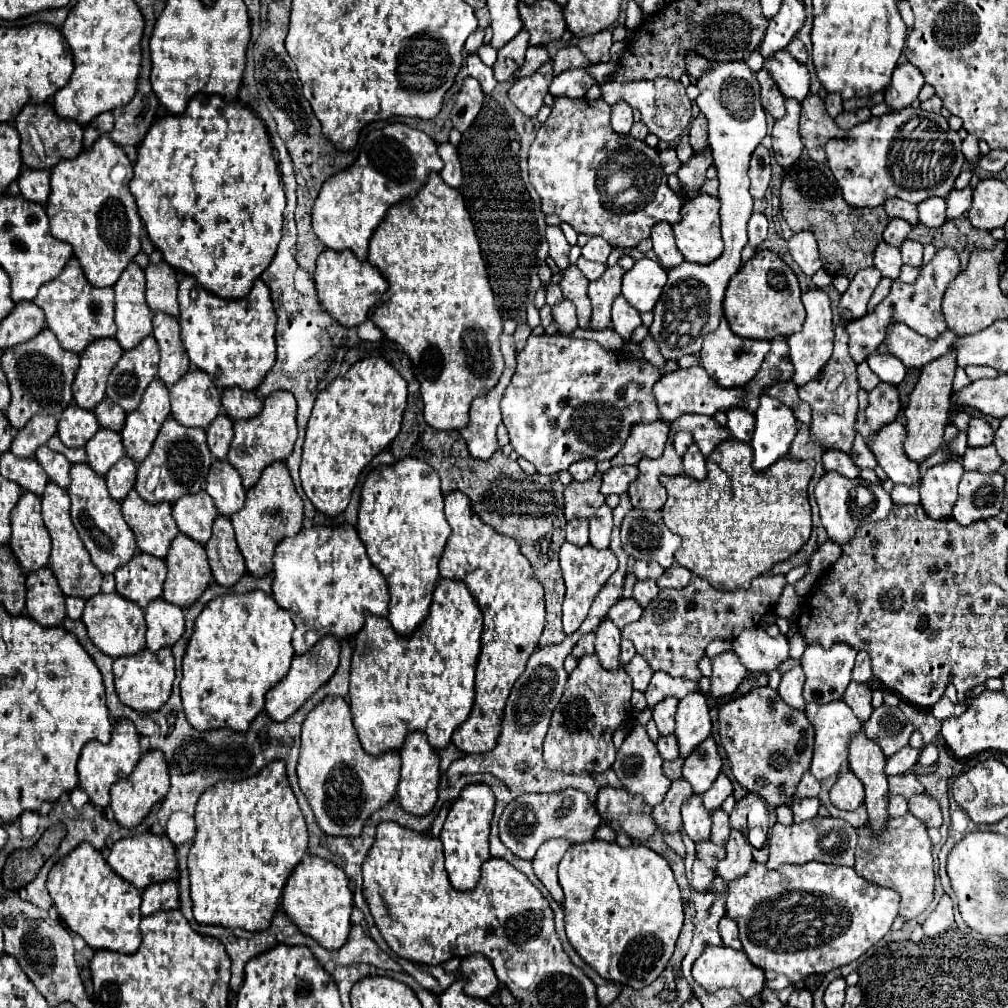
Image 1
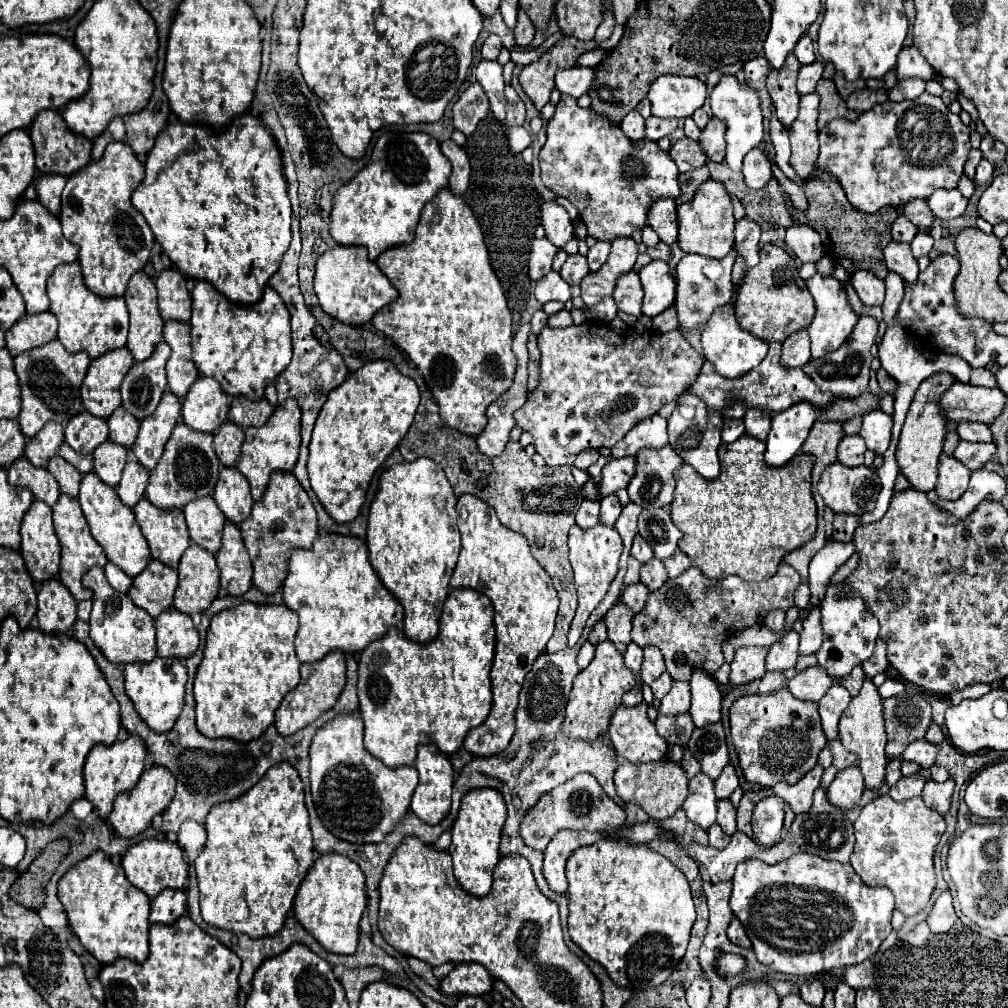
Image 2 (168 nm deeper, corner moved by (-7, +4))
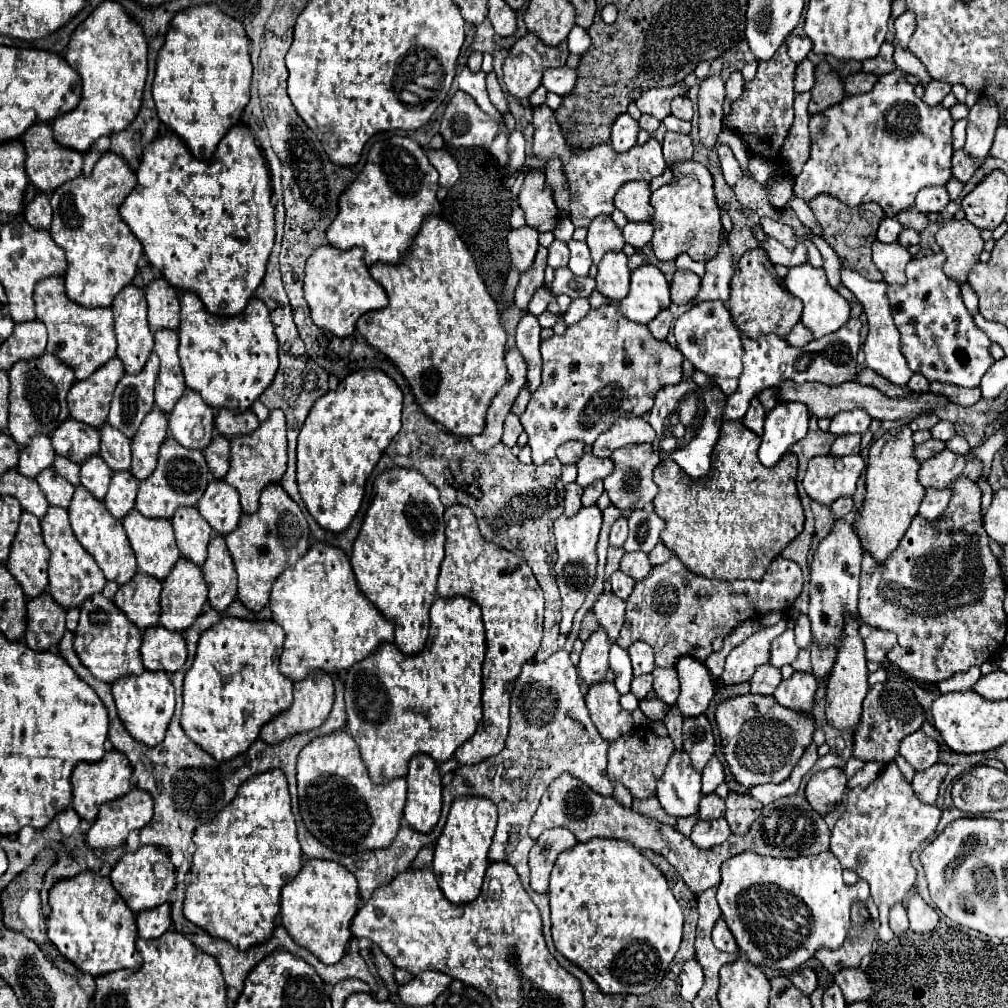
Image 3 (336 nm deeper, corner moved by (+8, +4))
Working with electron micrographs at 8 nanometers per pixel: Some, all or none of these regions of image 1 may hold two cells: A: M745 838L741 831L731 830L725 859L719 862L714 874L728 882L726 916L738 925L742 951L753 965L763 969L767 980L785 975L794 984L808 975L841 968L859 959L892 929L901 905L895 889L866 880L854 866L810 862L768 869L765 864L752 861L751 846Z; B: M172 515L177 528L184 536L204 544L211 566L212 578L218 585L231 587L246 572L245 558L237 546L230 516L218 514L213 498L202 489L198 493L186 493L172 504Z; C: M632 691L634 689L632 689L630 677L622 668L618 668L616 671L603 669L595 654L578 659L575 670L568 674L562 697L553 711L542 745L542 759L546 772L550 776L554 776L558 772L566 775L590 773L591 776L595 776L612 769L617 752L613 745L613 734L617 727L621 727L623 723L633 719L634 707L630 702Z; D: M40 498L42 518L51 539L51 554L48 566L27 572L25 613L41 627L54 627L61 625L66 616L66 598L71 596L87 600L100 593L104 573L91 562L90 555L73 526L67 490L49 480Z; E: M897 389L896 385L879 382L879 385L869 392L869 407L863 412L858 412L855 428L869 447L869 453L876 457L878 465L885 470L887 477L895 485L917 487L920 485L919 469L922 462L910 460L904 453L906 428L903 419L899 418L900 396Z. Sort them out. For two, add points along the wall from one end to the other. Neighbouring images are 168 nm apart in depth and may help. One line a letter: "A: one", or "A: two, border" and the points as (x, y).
A: two, border (751, 860), (748, 868), (741, 876), (727, 881)
B: two, border (218, 514), (213, 520), (211, 534), (204, 544)
C: one
D: two, border (48, 566), (57, 582), (65, 598)
E: two, border (899, 418), (890, 421), (878, 429), (869, 438), (869, 446)

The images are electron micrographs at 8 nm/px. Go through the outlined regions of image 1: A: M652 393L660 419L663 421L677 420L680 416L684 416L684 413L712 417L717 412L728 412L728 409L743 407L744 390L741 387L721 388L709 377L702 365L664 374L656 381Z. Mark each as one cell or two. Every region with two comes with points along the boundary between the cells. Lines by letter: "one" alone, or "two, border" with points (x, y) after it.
A: one

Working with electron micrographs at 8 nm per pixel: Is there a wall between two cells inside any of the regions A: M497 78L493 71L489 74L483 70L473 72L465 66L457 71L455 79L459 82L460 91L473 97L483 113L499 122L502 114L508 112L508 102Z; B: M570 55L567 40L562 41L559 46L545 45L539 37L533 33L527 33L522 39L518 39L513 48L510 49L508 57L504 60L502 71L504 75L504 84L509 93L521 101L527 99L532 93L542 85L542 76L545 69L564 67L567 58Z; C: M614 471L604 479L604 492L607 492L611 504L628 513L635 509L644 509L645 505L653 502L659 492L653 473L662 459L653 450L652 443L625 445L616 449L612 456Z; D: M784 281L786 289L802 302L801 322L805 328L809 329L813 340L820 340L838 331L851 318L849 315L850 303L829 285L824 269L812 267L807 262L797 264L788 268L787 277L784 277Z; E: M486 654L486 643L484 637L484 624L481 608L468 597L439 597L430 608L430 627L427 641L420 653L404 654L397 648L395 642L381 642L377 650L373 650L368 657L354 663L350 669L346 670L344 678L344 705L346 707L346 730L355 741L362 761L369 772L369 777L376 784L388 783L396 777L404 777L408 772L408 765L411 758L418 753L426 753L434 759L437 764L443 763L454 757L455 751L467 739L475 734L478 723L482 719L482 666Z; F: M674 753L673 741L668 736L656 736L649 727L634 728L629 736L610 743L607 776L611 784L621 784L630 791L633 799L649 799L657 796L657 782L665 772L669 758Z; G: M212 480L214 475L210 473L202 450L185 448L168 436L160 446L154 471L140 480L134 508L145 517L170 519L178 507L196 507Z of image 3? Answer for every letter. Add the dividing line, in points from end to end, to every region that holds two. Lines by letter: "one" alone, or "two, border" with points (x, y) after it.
A: two, border (486, 74), (485, 87), (487, 96), (502, 113)
B: one
C: one
D: one
E: one
F: one
G: one

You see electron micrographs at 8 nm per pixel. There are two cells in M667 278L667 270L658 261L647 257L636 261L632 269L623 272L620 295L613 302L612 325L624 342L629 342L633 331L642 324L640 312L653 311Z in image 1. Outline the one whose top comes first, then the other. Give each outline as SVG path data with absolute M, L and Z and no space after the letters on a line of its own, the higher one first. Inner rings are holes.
M644 257L623 272L620 294L638 312L653 311L667 278L667 270L658 261Z
M619 295L613 302L612 325L624 342L629 342L633 331L642 324L640 312L629 305L625 298Z

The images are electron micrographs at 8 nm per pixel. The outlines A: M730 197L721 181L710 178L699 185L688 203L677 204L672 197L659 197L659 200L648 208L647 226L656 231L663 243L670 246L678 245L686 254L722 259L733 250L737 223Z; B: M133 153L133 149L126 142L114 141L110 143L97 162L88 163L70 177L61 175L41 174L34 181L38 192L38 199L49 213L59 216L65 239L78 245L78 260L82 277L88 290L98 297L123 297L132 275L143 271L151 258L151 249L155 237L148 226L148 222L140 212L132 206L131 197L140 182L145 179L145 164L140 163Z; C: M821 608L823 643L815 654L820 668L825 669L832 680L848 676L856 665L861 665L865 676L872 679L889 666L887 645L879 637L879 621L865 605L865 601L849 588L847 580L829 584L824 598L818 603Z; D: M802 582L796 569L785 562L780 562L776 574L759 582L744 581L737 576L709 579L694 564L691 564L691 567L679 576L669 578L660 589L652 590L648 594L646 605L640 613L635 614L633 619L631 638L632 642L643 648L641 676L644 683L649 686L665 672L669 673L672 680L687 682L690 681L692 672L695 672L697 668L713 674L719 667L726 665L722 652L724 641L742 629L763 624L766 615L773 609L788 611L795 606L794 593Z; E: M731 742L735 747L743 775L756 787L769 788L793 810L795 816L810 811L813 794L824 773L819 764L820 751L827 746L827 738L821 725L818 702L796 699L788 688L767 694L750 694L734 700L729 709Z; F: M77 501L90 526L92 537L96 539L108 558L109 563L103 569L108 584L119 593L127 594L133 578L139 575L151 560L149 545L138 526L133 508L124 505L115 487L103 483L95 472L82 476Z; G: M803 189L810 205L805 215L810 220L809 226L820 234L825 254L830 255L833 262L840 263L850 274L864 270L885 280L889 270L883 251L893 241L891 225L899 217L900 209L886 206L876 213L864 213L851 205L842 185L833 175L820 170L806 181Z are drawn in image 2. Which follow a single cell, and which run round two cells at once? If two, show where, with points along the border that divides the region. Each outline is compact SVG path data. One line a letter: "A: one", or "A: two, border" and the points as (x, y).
A: two, border (677, 204), (675, 208), (677, 222), (676, 244)
B: two, border (67, 178), (60, 195), (59, 216)
C: two, border (878, 635), (875, 638), (871, 654), (861, 664)
D: two, border (643, 648), (646, 645), (654, 645), (661, 653), (667, 671)
E: two, border (818, 764), (794, 784), (781, 781), (771, 788)
F: two, border (109, 562), (115, 564), (132, 578)
G: one

